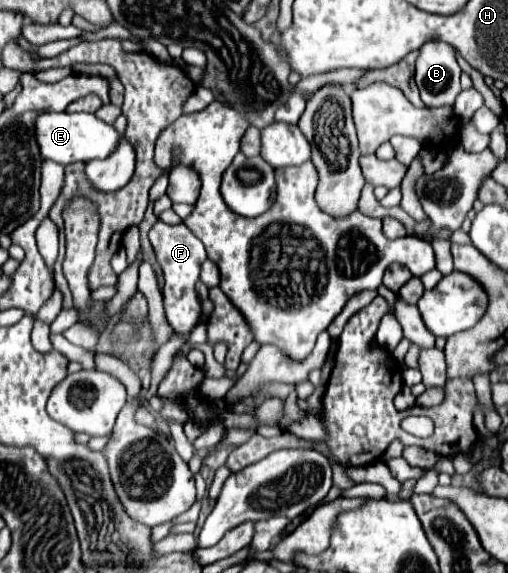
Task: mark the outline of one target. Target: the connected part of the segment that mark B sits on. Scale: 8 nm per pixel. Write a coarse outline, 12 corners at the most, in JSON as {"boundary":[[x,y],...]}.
{"boundary":[[428,41],[416,61],[426,107],[454,105],[460,65],[454,47]]}

